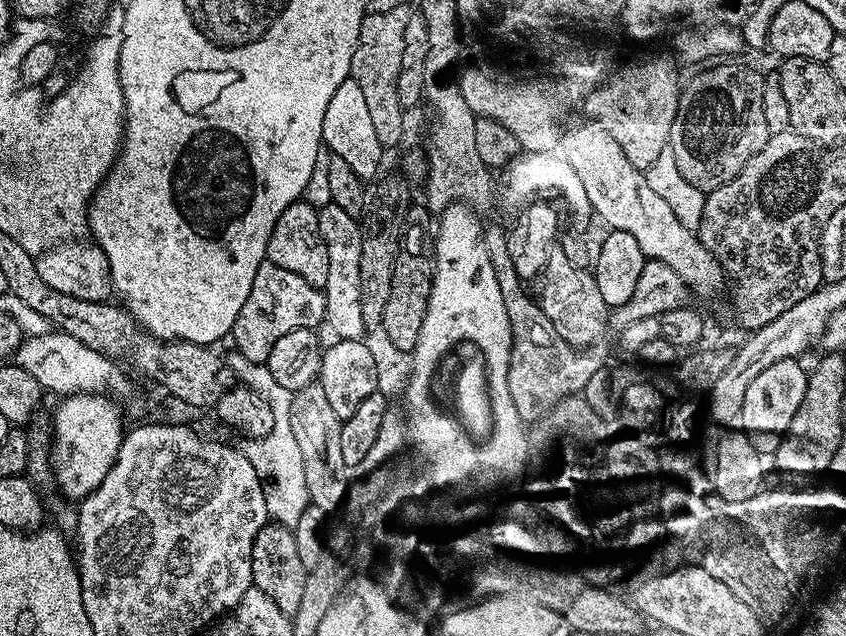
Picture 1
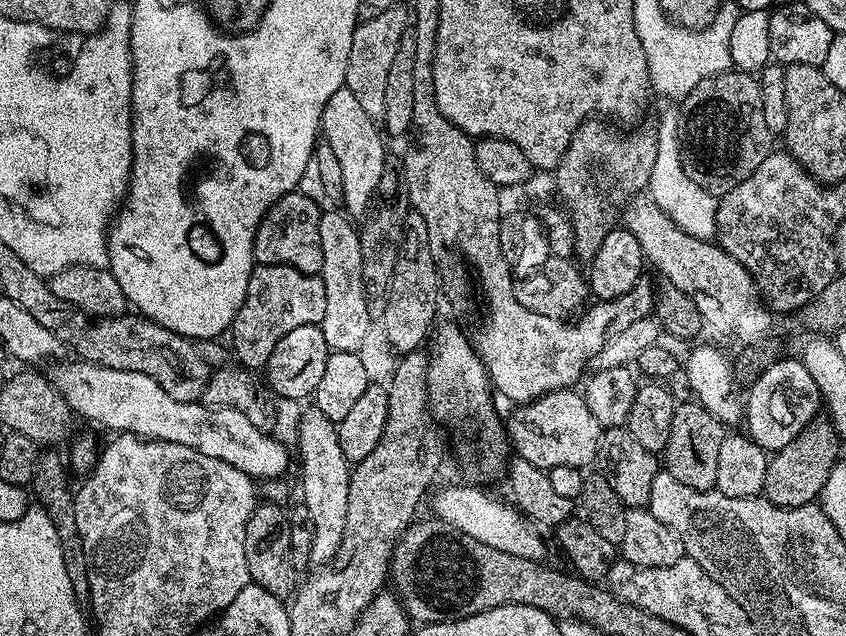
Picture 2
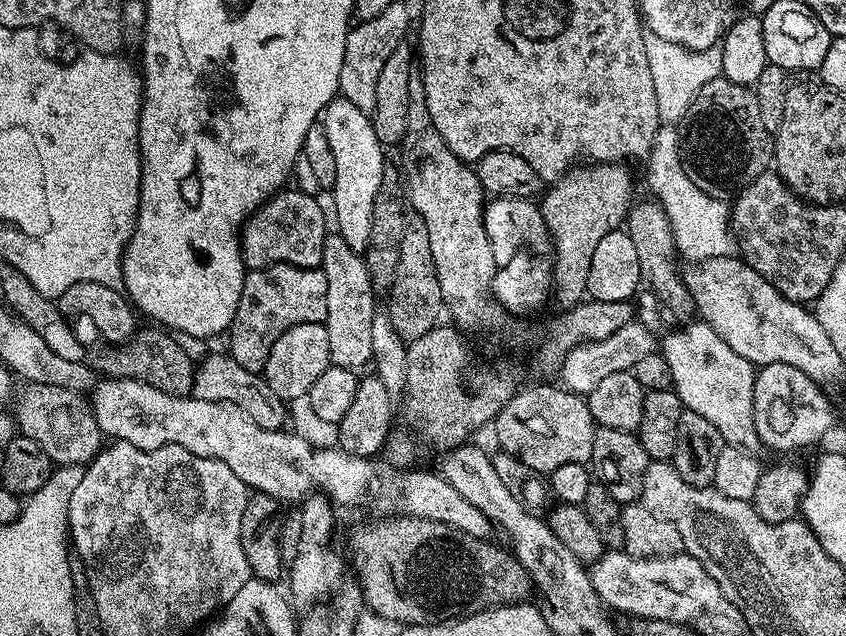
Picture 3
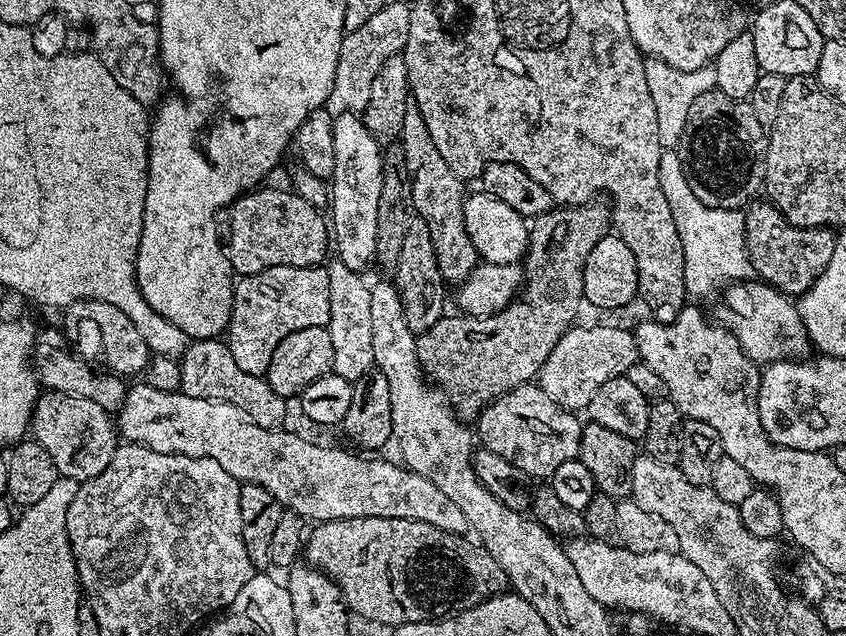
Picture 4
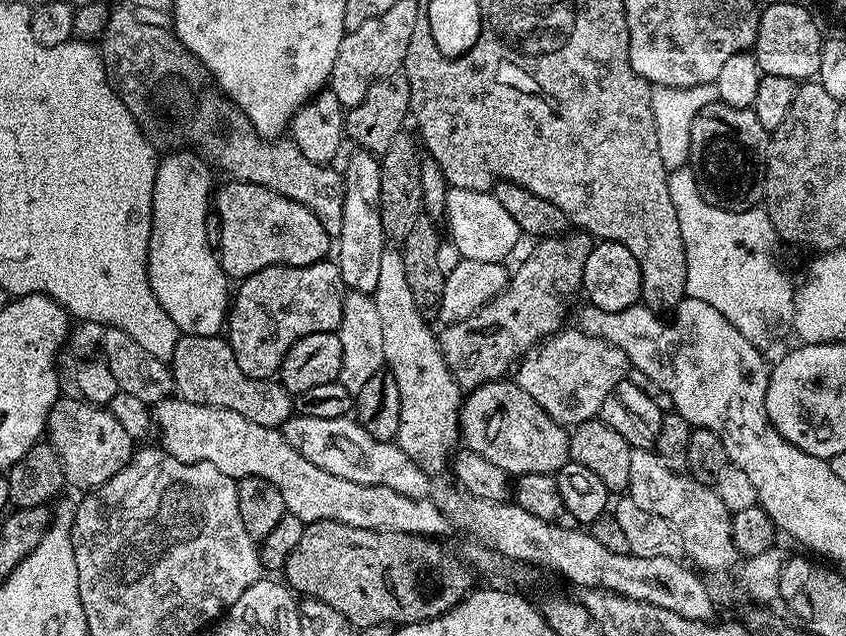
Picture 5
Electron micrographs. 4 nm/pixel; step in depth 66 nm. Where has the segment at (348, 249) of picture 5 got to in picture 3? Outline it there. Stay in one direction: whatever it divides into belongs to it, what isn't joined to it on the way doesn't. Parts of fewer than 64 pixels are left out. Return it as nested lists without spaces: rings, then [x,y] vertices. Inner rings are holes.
[[[337,95],[331,100],[330,103],[324,108],[322,113],[322,123],[326,130],[326,139],[330,141],[330,150],[334,150],[334,166],[336,167],[336,173],[334,174],[334,186],[330,190],[330,196],[332,196],[332,208],[330,204],[330,212],[336,215],[336,224],[334,220],[335,231],[346,242],[346,246],[350,246],[354,251],[364,253],[366,246],[370,242],[370,218],[374,218],[374,198],[378,194],[378,186],[382,186],[382,170],[384,169],[384,162],[386,159],[386,148],[378,142],[378,134],[374,134],[374,126],[372,125],[372,118],[369,113],[358,110],[358,106],[354,106],[354,102],[350,102],[344,96]]]

